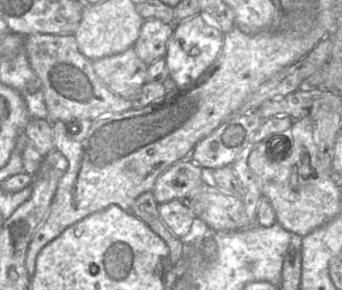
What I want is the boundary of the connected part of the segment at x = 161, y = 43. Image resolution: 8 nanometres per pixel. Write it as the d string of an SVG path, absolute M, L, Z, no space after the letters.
M158 18L146 19L133 48L138 57L146 65L150 65L157 59L164 58L173 32L174 23L167 23Z

